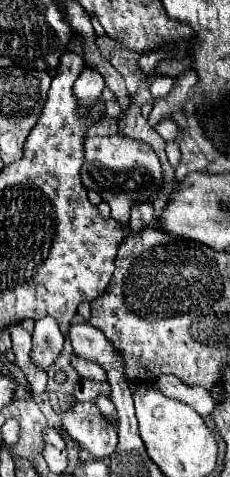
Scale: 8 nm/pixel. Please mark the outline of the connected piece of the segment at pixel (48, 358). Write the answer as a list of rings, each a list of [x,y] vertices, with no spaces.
[[[46,317],[36,321],[32,333],[32,351],[30,351],[32,363],[42,371],[48,371],[62,351],[62,343],[64,343],[64,335],[60,333],[54,319]]]

